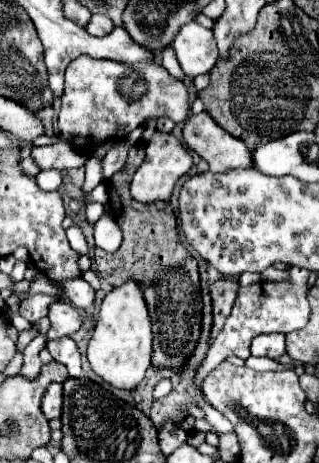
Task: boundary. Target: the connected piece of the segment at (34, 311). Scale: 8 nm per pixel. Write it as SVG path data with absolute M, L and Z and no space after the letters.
M34 294L34 296L26 298L26 300L22 300L20 314L24 318L28 318L30 322L34 322L34 318L42 318L42 316L48 314L48 308L50 308L50 304L54 300L58 300L58 298L56 296L48 296L48 294Z

